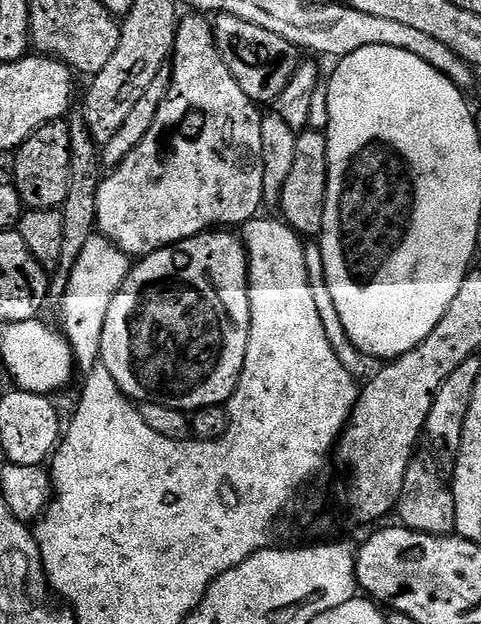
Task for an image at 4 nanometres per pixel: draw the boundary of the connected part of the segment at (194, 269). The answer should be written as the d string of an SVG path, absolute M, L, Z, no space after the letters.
M205 232L195 234L181 242L174 242L171 246L163 246L152 254L145 254L140 262L131 267L128 278L122 288L110 300L110 312L106 312L106 322L102 328L102 342L100 344L100 362L110 372L118 384L118 388L136 404L149 402L162 404L166 408L191 412L204 410L208 406L224 406L236 391L238 380L242 376L242 368L246 360L246 344L250 340L250 296L248 295L248 253L244 250L244 243L232 232Z

